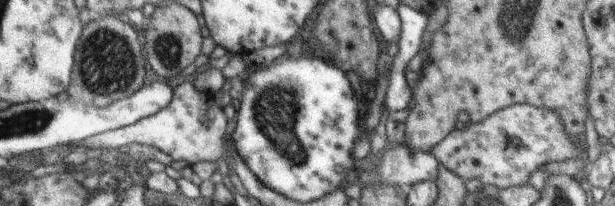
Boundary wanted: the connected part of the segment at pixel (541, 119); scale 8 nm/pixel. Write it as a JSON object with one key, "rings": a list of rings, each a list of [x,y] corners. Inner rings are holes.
{"rings":[[[513,104],[495,112],[485,121],[470,122],[465,128],[453,130],[430,152],[436,156],[438,163],[455,172],[463,181],[475,178],[481,182],[482,187],[507,189],[528,183],[531,172],[541,169],[541,166],[547,162],[563,162],[567,158],[578,159],[585,156],[586,146],[585,143],[574,142],[565,134],[565,128],[557,112],[551,112],[549,108],[535,108],[534,105],[529,104]]]}

